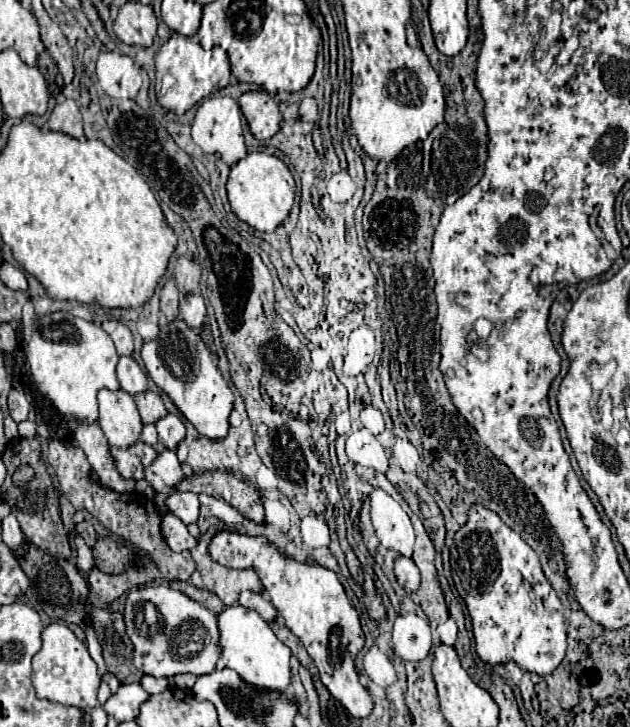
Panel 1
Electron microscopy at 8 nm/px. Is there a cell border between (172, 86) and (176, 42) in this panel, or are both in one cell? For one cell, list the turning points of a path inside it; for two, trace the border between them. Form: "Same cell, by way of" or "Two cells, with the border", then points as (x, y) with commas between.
Same cell, by way of (178, 88), (182, 49)

